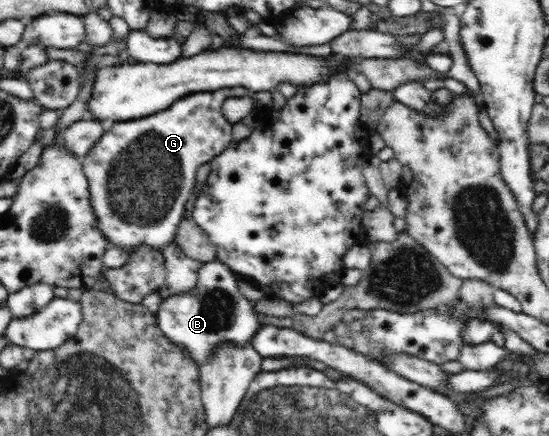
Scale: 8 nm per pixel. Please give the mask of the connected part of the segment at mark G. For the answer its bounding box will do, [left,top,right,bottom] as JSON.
[82,87,248,255]

